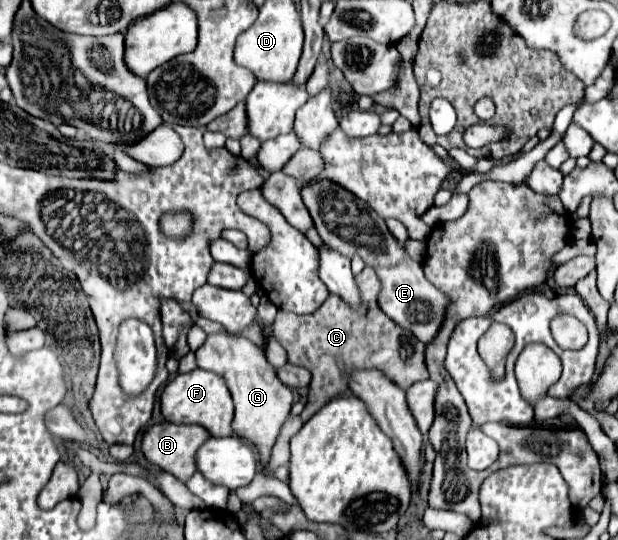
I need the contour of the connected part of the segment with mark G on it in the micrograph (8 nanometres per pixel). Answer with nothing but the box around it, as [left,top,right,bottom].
[195,333,293,469]

